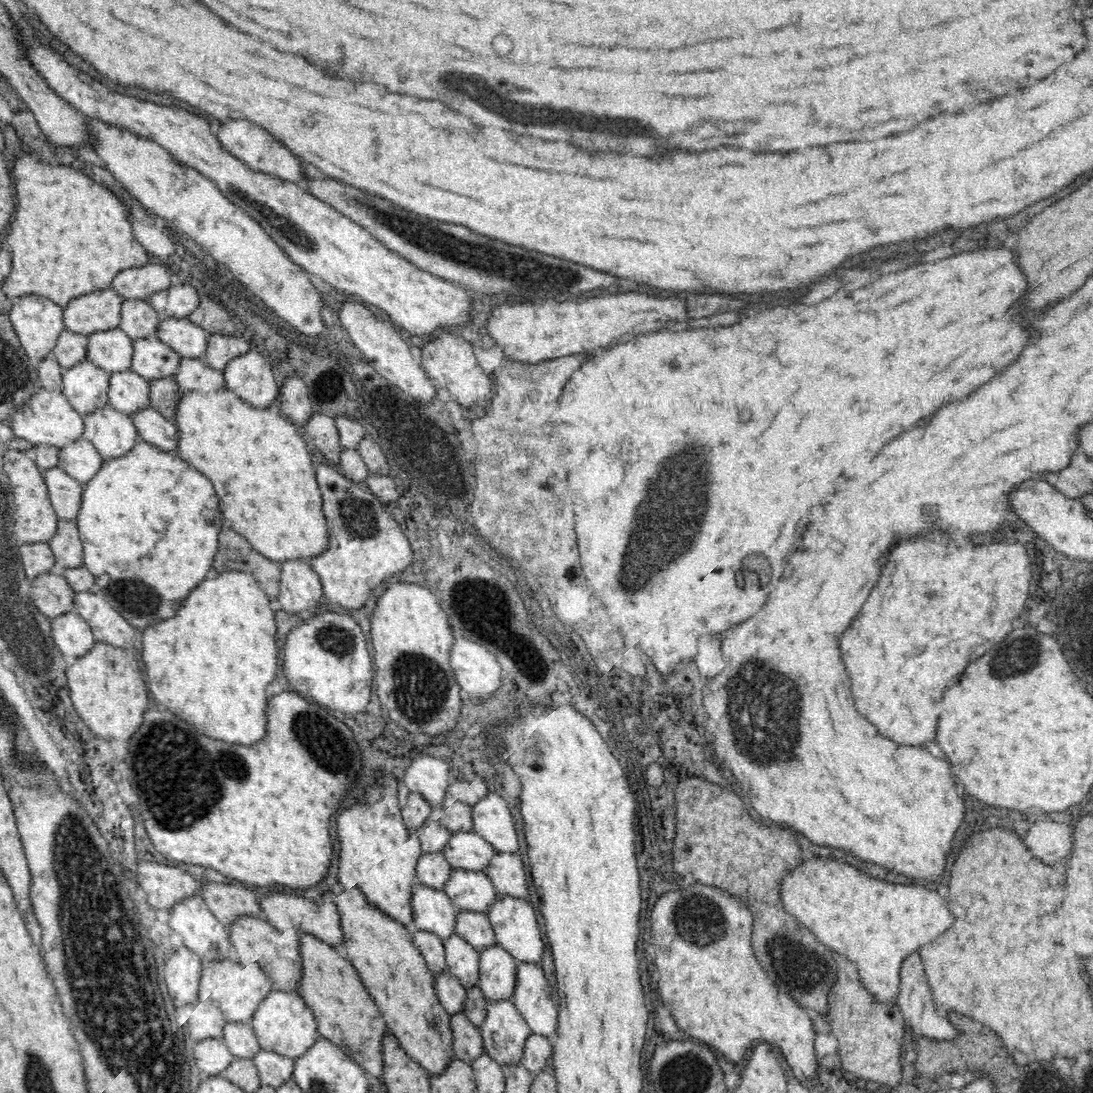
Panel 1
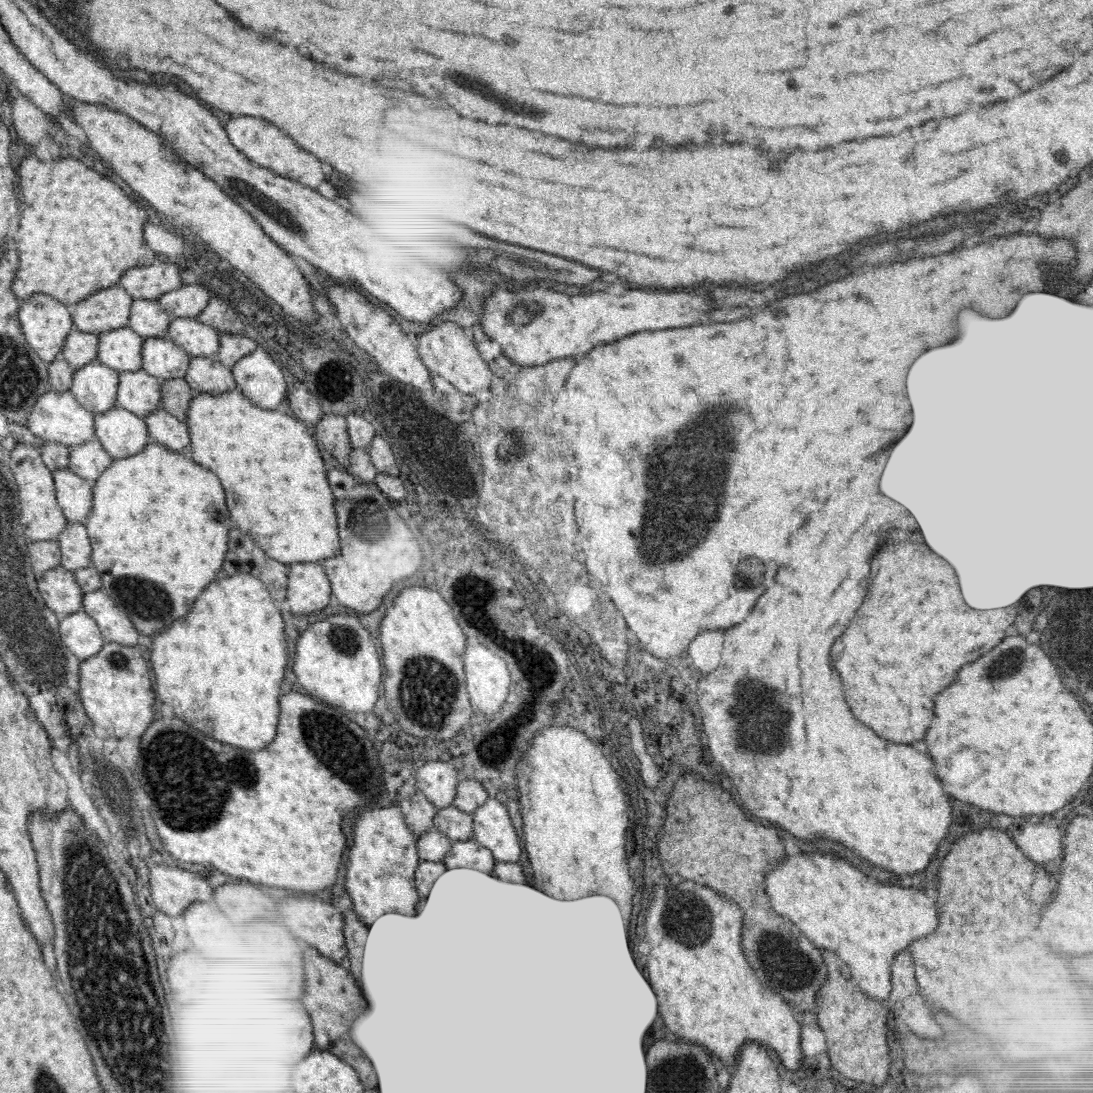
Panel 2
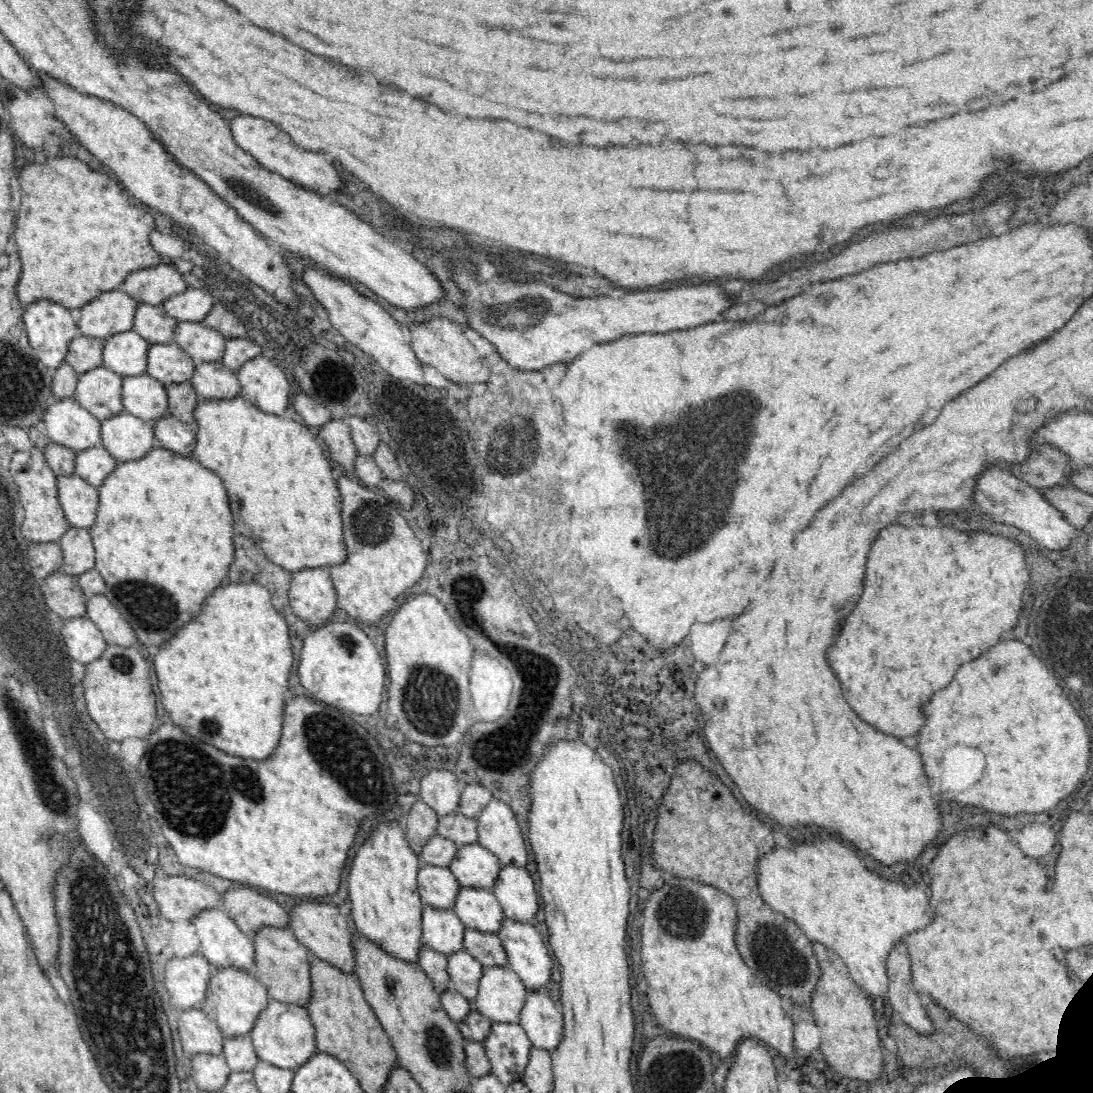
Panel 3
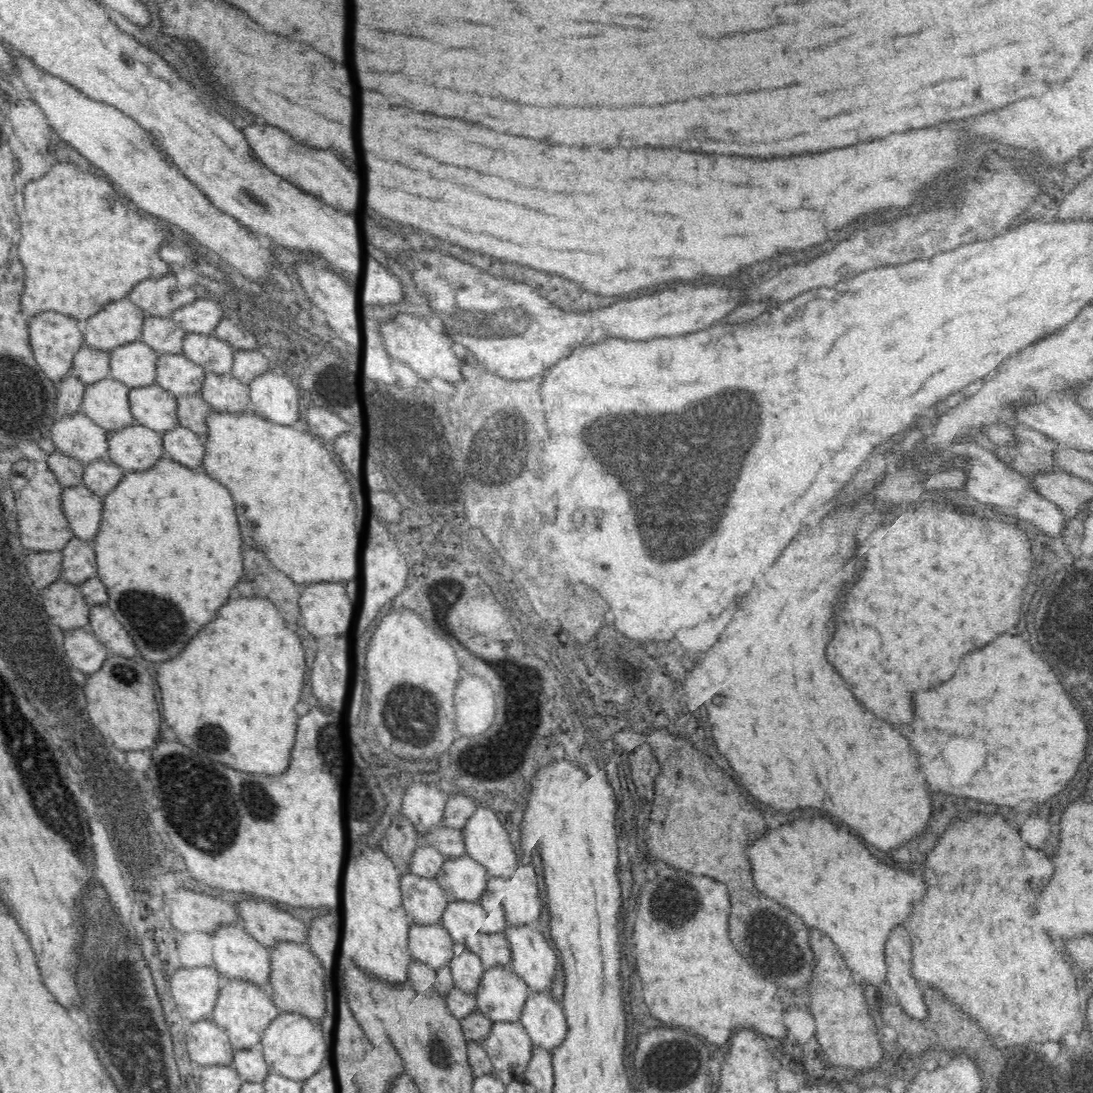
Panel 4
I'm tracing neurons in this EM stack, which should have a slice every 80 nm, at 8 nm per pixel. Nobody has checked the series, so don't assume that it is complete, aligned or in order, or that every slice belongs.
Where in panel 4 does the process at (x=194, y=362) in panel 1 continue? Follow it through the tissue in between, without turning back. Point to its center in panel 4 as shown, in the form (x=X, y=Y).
(x=224, y=393)

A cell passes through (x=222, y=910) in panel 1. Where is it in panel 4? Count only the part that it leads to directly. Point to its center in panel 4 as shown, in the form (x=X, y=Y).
(x=268, y=925)

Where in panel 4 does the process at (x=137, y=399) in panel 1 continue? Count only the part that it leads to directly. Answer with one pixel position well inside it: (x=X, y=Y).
(x=150, y=405)

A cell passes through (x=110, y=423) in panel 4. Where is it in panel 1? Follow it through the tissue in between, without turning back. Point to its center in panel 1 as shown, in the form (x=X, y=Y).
(x=87, y=386)

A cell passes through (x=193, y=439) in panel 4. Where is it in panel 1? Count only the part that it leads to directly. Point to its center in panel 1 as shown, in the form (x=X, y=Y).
(x=152, y=426)

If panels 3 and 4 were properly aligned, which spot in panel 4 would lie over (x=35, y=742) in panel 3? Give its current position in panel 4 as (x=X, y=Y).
(x=34, y=749)

